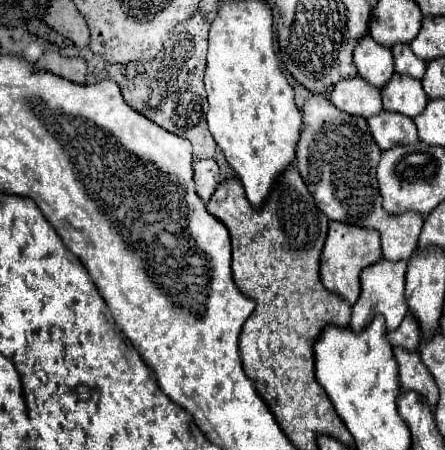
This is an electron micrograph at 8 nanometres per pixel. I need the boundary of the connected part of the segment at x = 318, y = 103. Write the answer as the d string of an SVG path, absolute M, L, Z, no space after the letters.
M324 94L310 96L302 114L304 124L296 150L296 168L318 210L322 210L330 220L378 230L382 238L382 258L390 262L408 262L416 250L416 240L424 220L420 214L390 216L382 210L382 196L376 182L376 166L382 152L372 140L366 120L336 110Z

